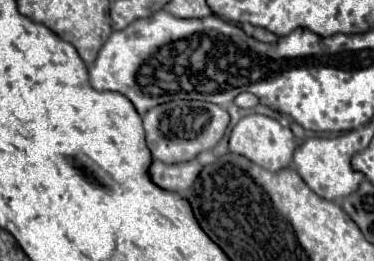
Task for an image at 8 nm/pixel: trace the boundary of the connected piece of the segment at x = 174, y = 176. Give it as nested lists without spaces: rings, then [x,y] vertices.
[[[197,158],[183,162],[183,164],[163,164],[163,162],[155,160],[151,164],[151,178],[157,186],[161,186],[165,190],[183,192],[197,180],[201,168],[203,166]]]

